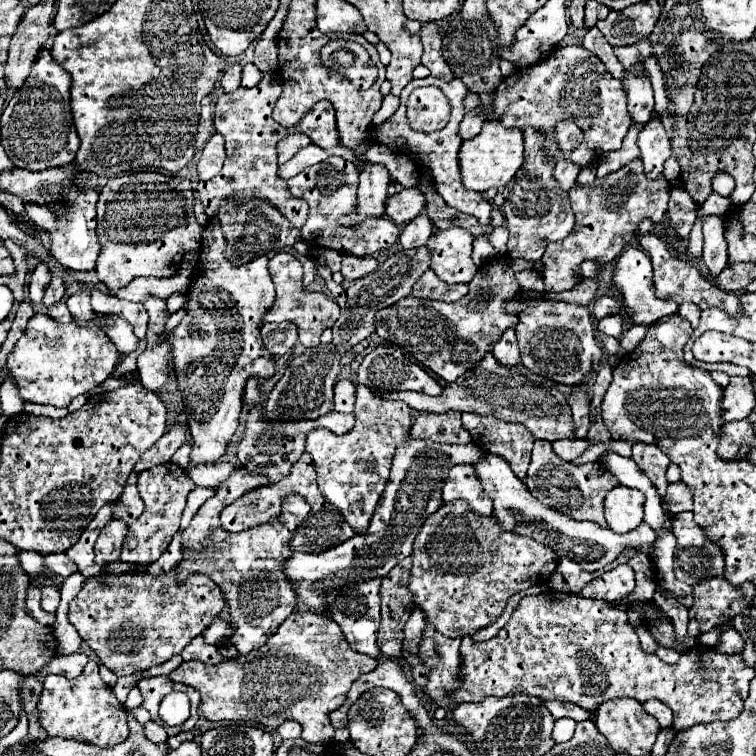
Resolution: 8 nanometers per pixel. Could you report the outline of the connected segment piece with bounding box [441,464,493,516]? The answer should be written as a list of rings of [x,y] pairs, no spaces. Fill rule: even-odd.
[[[457,464],[449,470],[447,480],[441,490],[441,498],[445,502],[445,496],[453,498],[463,498],[469,502],[473,512],[481,516],[491,516],[493,504],[491,498],[483,492],[483,486],[479,484],[479,478],[475,474],[475,468],[471,464]]]

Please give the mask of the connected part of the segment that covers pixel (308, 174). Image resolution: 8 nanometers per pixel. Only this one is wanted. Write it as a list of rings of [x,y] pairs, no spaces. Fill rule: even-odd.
[[[331,156],[329,160],[319,162],[311,168],[305,168],[301,174],[287,180],[289,192],[295,198],[303,198],[309,204],[309,218],[301,228],[301,238],[305,242],[309,242],[311,246],[331,248],[353,256],[371,256],[395,244],[395,240],[399,238],[399,228],[391,220],[385,218],[367,220],[361,228],[345,228],[339,224],[339,218],[349,214],[355,206],[357,184],[359,184],[359,172],[355,164],[337,156]]]

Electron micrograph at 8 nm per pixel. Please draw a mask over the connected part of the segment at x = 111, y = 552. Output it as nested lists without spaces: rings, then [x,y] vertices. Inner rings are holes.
[[[111,520],[103,530],[101,536],[95,544],[95,564],[99,566],[107,566],[111,562],[115,562],[119,558],[125,534],[127,534],[127,524],[123,524],[123,520]]]

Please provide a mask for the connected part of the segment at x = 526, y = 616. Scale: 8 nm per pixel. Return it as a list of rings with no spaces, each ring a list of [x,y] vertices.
[[[551,590],[523,598],[515,608],[511,620],[493,640],[477,644],[469,636],[465,636],[461,642],[461,654],[463,688],[459,688],[455,696],[451,696],[451,702],[455,704],[483,702],[489,696],[503,698],[509,694],[529,694],[541,700],[571,702],[595,712],[599,704],[611,698],[635,698],[639,702],[657,698],[673,710],[677,732],[687,730],[695,724],[737,718],[743,708],[743,700],[749,694],[749,680],[755,676],[755,670],[745,666],[739,654],[723,656],[703,644],[697,644],[689,652],[681,654],[677,664],[665,664],[655,654],[641,650],[635,628],[629,624],[629,616],[623,608],[611,608],[611,604],[603,600],[589,600],[583,596]]]

